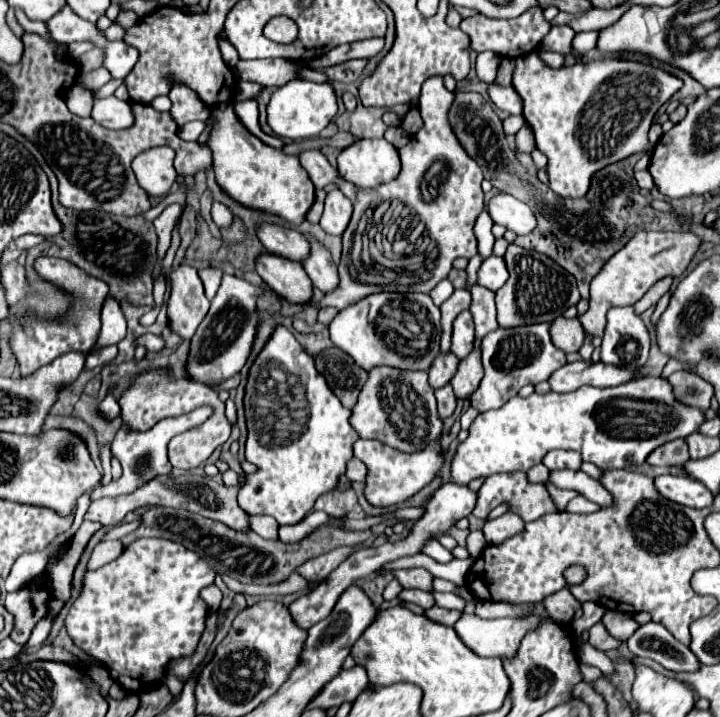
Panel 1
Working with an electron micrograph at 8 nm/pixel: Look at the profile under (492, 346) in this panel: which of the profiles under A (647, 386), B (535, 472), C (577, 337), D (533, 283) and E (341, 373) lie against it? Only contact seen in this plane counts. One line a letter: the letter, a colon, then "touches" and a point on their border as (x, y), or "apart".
A: touches (499, 406)
B: apart
C: touches (553, 342)
D: touches (524, 325)
E: apart

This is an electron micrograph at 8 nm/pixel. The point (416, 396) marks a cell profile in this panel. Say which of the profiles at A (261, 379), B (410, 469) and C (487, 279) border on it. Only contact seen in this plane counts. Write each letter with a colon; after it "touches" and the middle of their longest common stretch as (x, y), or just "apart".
A: touches (352, 427)
B: touches (395, 448)
C: apart

